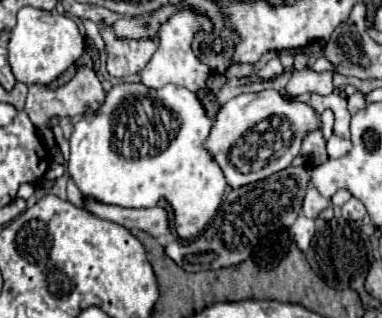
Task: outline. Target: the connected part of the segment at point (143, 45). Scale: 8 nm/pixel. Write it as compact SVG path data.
M100 21L100 35L106 43L108 73L116 79L122 79L132 73L140 73L158 47L158 41L152 37L122 39L114 33L112 25L108 25L106 21Z

